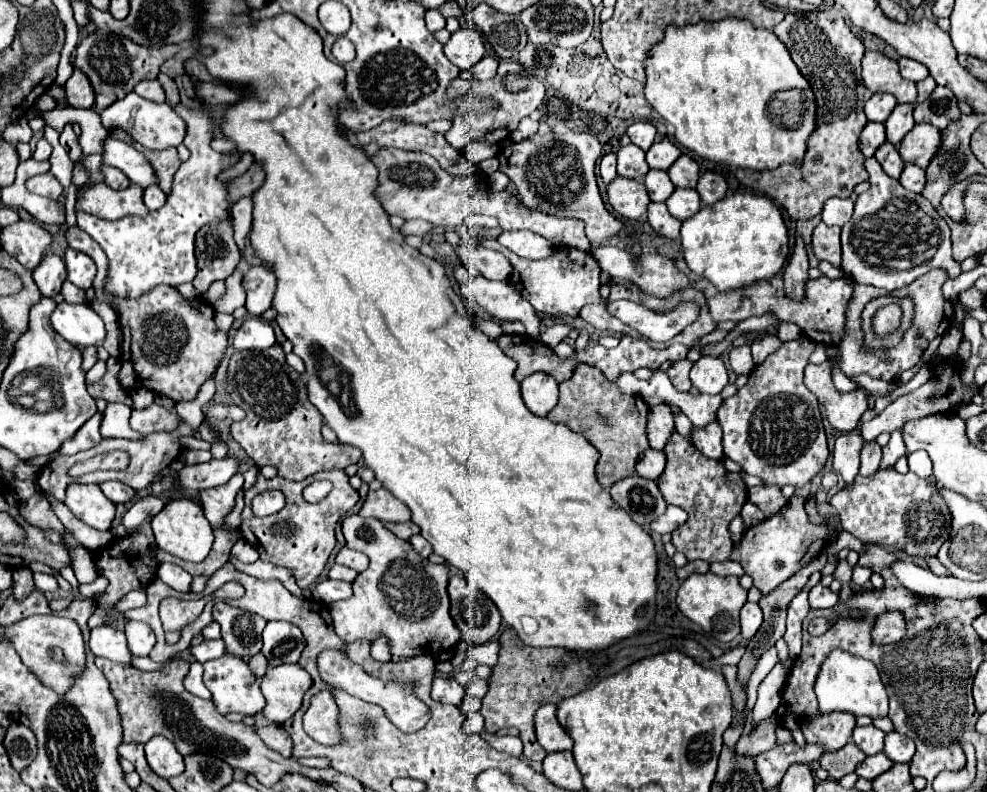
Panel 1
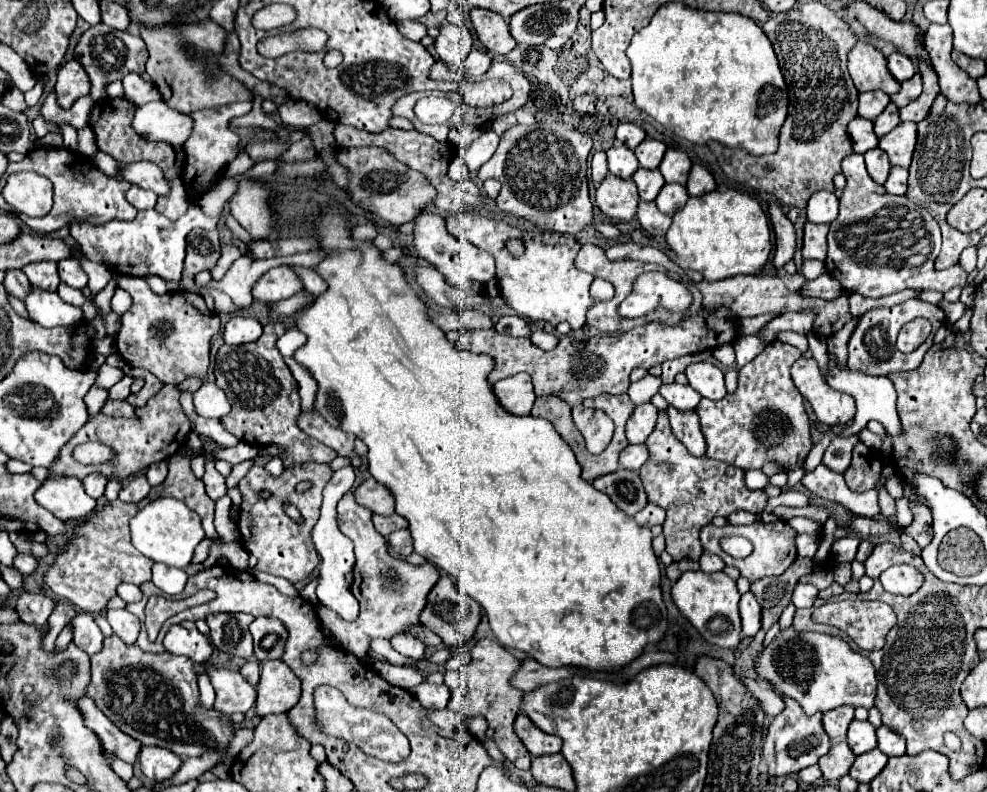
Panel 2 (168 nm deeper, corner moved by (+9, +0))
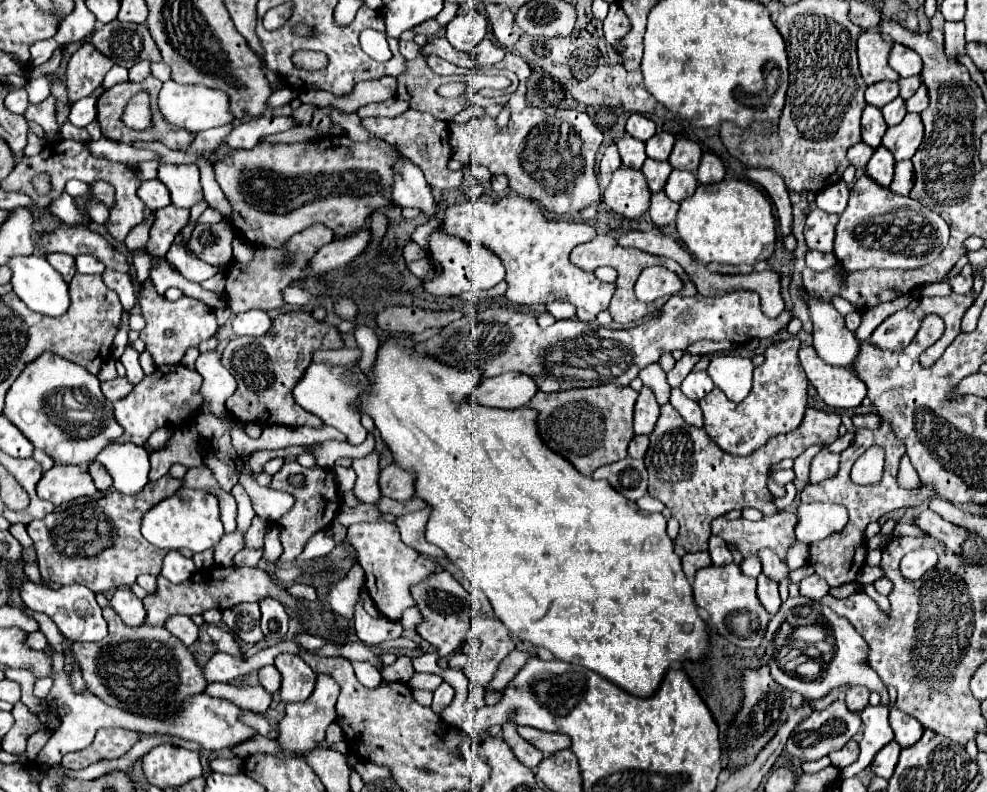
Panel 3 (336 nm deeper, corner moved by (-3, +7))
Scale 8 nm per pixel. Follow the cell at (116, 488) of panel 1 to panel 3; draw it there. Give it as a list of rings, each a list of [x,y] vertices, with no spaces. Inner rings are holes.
[[[90,462],[90,466],[88,466],[88,474],[92,476],[92,482],[94,482],[94,486],[96,486],[100,492],[110,490],[112,480],[110,480],[110,474],[106,472],[106,468],[102,468],[102,464],[98,464],[98,462]]]

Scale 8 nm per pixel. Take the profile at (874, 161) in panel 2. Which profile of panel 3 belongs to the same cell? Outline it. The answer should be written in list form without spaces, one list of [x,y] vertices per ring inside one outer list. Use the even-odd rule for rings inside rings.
[[[876,148],[874,156],[870,158],[868,166],[866,166],[866,176],[870,176],[876,184],[888,188],[890,180],[894,174],[894,158],[890,156],[890,152],[886,152],[886,148]]]

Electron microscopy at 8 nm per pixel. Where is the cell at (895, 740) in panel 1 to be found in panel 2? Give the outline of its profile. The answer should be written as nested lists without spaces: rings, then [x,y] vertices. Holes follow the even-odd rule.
[[[884,725],[880,729],[876,729],[876,733],[878,733],[878,749],[882,753],[886,753],[888,757],[892,757],[892,755],[904,755],[906,753],[906,741],[902,739],[902,735],[890,731]]]

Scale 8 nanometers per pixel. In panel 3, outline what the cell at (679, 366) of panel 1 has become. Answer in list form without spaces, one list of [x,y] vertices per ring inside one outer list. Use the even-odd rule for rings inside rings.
[[[684,354],[678,362],[676,362],[676,366],[666,374],[666,380],[668,380],[668,384],[674,388],[674,386],[680,386],[682,384],[682,380],[690,374],[690,370],[694,368],[694,364],[700,360],[700,356],[690,356],[690,354]]]

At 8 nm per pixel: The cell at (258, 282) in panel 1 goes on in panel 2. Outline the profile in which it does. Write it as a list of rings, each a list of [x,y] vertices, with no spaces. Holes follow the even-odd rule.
[[[282,265],[276,269],[266,271],[254,285],[252,285],[252,303],[254,305],[266,305],[276,303],[282,299],[288,299],[302,291],[300,279],[292,273],[290,267]]]

